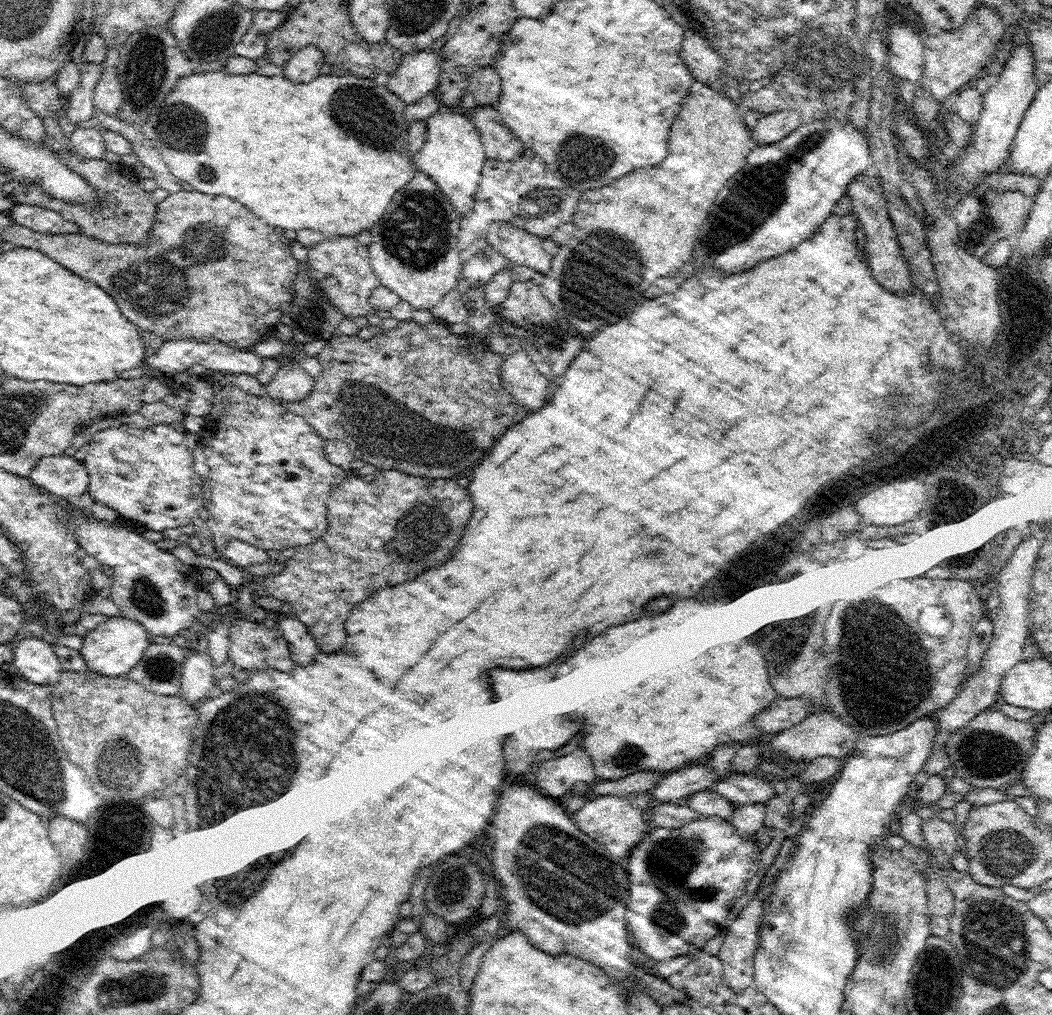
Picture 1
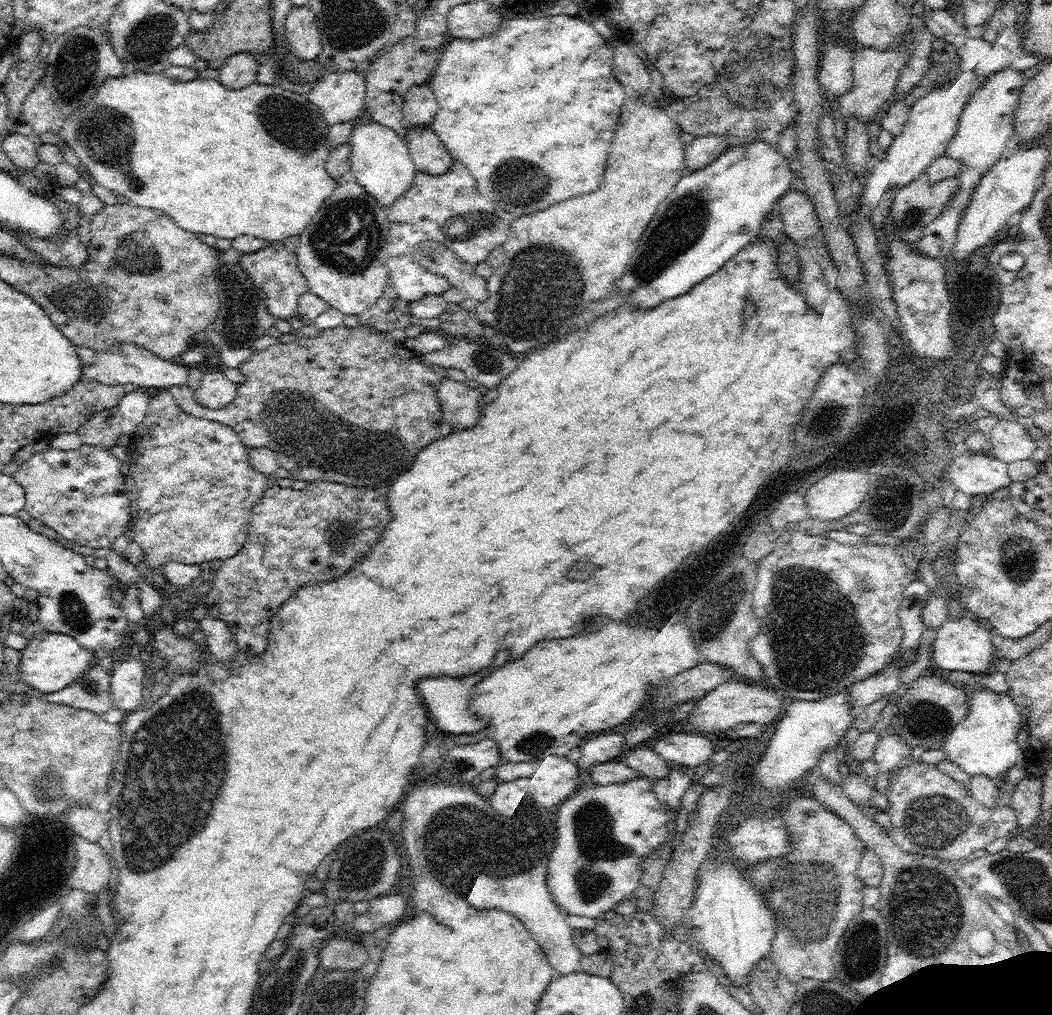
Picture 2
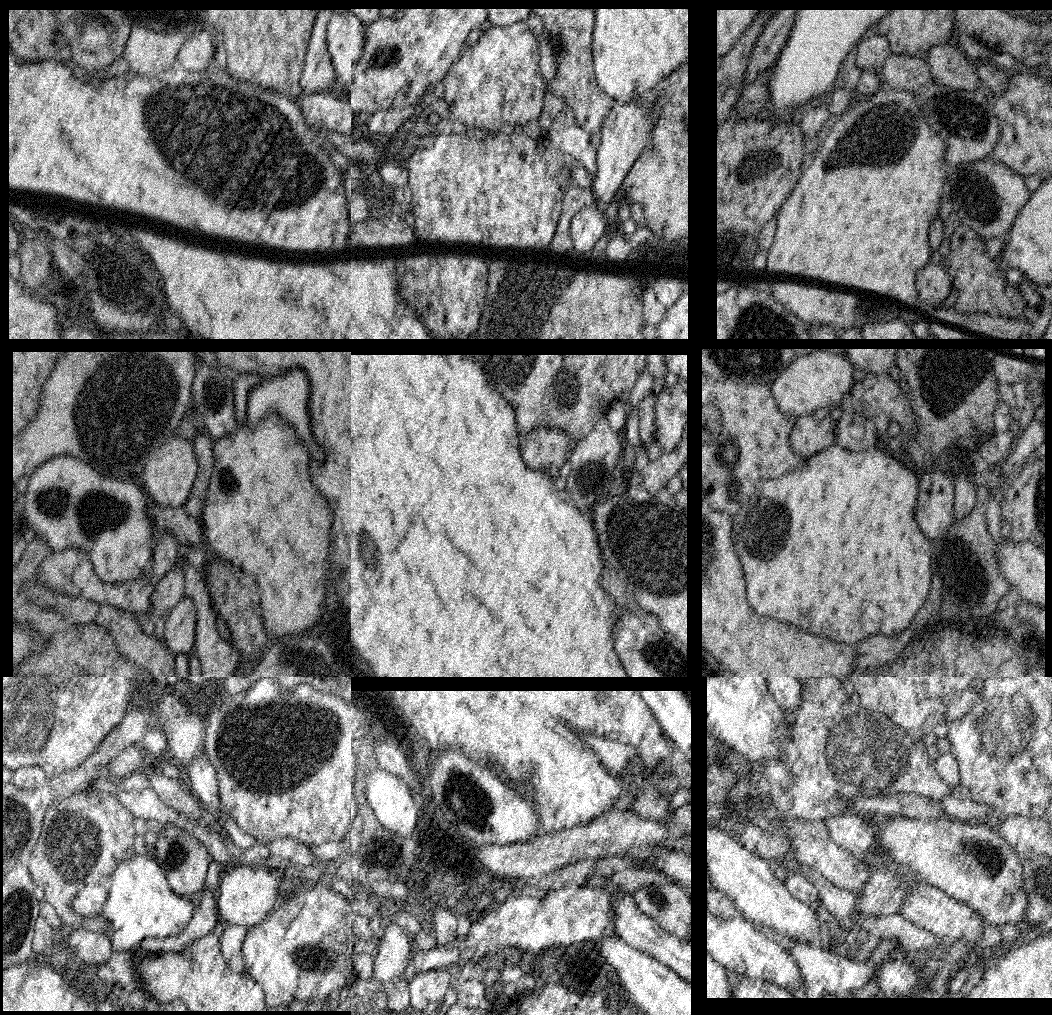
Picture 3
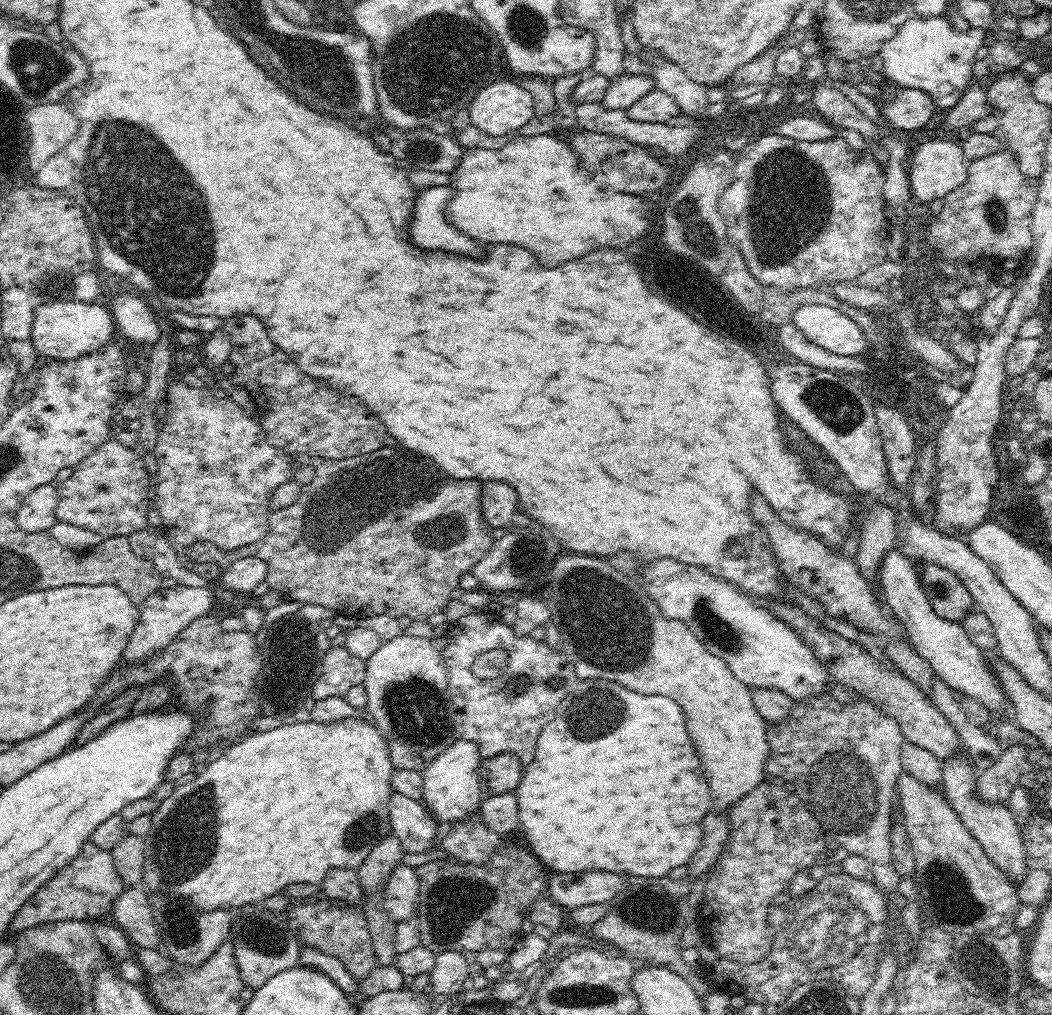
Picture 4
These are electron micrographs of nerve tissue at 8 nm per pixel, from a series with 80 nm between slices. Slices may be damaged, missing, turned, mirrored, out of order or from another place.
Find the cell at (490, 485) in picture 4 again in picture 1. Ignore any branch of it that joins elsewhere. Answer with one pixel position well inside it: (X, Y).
(519, 376)

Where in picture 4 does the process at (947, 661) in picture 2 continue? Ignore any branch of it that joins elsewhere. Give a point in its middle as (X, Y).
(936, 167)

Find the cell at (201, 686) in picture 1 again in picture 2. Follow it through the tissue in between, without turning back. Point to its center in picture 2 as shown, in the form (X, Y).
(127, 685)

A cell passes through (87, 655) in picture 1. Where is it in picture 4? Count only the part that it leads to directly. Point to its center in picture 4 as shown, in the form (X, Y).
(62, 329)

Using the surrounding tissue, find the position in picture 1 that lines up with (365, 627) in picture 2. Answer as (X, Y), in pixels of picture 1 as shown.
(442, 620)

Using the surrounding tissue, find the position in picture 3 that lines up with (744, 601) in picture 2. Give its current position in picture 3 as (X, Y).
(314, 677)

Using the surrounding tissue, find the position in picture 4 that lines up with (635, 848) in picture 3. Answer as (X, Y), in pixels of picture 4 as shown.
(891, 574)

